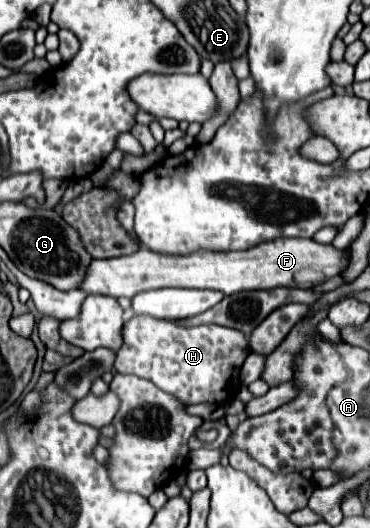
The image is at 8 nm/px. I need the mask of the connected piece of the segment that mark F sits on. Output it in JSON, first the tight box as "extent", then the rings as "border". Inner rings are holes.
{"extent":[80,238,350,298],"border":[[[276,238],[272,242],[262,242],[254,248],[240,250],[240,252],[194,252],[188,256],[166,256],[152,252],[148,248],[140,248],[140,252],[134,252],[132,256],[118,256],[118,258],[104,258],[104,260],[92,260],[88,266],[88,276],[84,276],[84,284],[80,284],[80,290],[88,294],[104,294],[112,298],[132,298],[136,292],[146,290],[158,290],[158,288],[208,288],[208,290],[220,290],[224,294],[236,294],[242,290],[272,290],[278,286],[286,288],[314,288],[316,284],[330,280],[344,272],[350,264],[350,252],[338,250],[332,244],[320,244],[310,238]]]}

